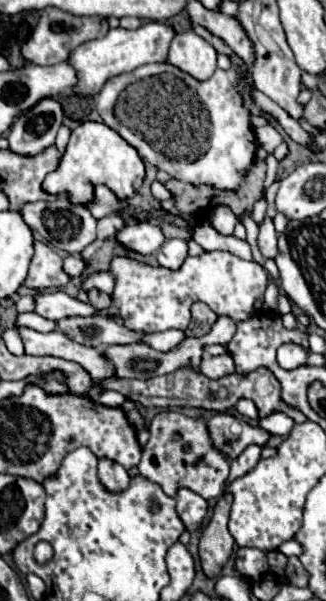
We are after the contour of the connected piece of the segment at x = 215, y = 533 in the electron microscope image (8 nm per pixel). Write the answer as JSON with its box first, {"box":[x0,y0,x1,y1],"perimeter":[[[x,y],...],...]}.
{"box":[199,492,235,578],"perimeter":[[[231,492],[223,494],[223,498],[219,498],[213,508],[209,524],[201,532],[199,556],[201,556],[201,568],[207,578],[217,578],[221,574],[221,568],[233,554],[235,540],[227,530],[231,504],[233,504],[233,494]]]}

